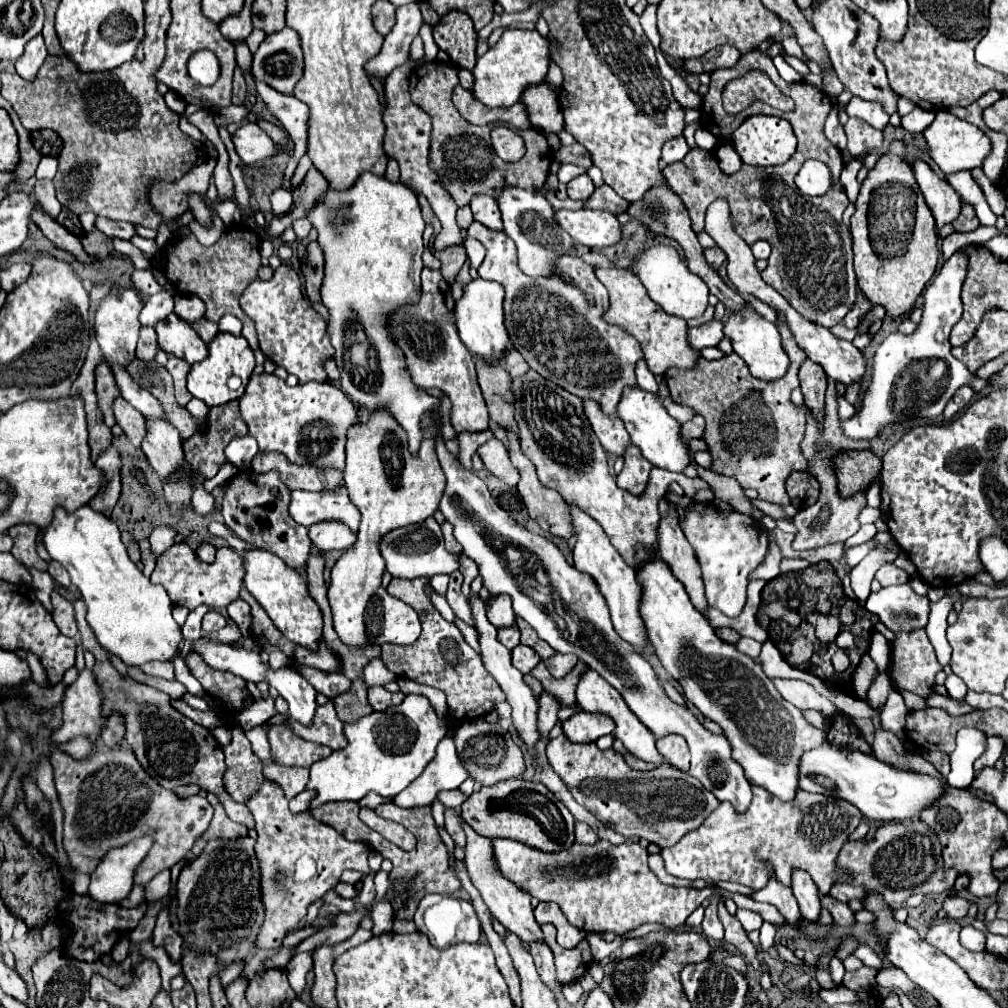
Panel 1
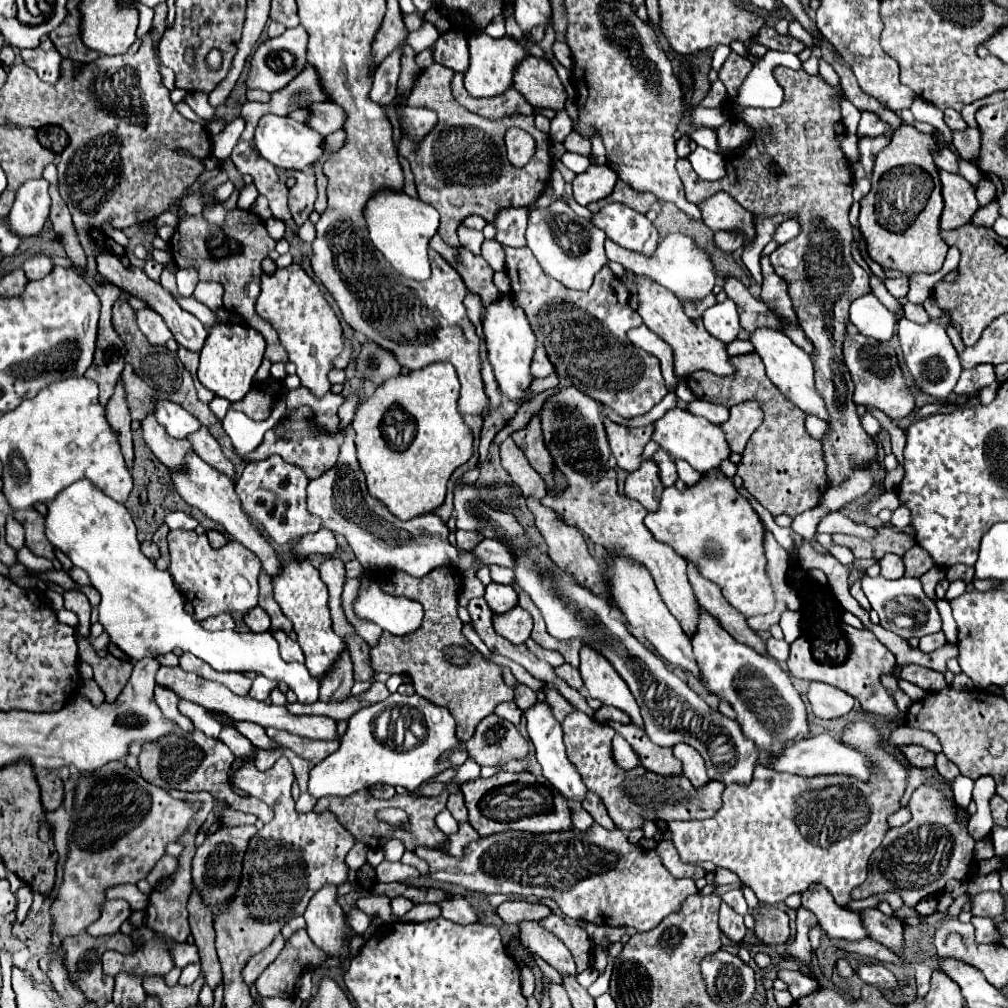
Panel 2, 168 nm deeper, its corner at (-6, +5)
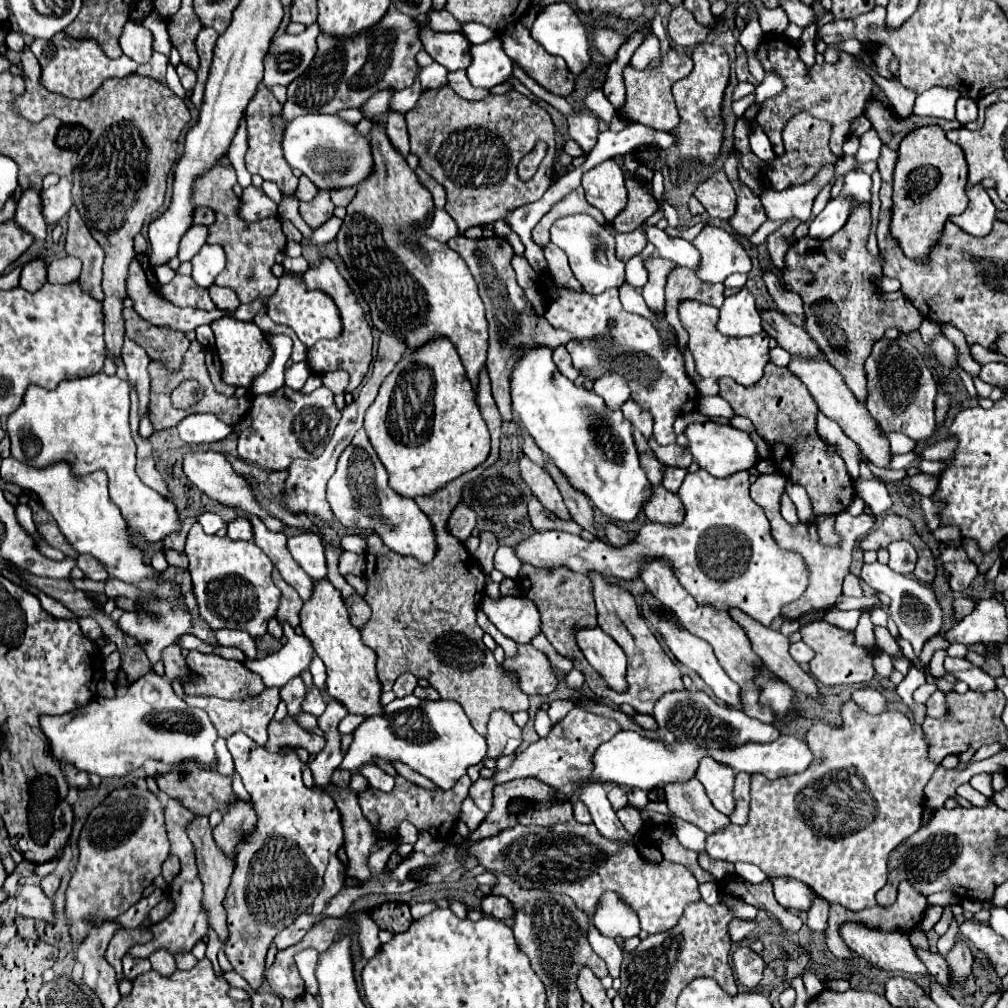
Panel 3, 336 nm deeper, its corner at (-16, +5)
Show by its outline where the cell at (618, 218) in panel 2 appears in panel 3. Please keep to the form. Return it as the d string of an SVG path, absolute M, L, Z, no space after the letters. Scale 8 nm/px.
M644 223L644 235L648 239L648 243L652 243L656 247L656 253L662 259L670 259L676 261L682 267L690 267L696 269L698 261L700 261L700 253L682 237L672 237L666 231L658 229L656 225L648 225Z

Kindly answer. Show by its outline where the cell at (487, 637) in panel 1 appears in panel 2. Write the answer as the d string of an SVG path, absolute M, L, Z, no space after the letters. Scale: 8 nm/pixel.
M546 701L536 703L532 709L526 711L526 721L528 721L528 735L536 747L536 759L542 767L542 775L550 781L550 785L554 785L570 803L582 803L586 799L586 785L582 783L582 779L578 777L578 771L574 769L574 765L570 765L566 751L564 751L564 743L562 743L562 727L560 723L554 719L550 707L546 705Z

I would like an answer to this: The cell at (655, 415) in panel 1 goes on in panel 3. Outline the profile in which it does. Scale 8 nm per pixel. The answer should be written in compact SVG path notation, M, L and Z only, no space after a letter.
M714 421L690 423L686 427L684 435L688 437L688 449L694 455L694 461L714 477L728 477L732 473L746 471L746 469L754 467L756 461L758 461L756 445L748 437L748 433L744 433L740 429L734 429L730 425L714 423Z

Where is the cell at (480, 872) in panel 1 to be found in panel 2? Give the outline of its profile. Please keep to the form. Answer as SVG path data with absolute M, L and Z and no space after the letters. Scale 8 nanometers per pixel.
M522 921L522 923L518 923L518 927L520 927L520 937L522 937L524 945L534 955L544 959L550 967L554 967L562 975L570 975L570 977L578 975L572 953L558 937L554 937L550 931L544 931L534 921Z

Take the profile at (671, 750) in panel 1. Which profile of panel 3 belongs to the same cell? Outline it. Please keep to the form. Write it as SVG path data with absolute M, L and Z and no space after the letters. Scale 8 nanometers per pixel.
M706 757L700 763L700 769L696 771L696 777L706 789L706 795L710 797L712 805L730 815L734 809L734 797L732 797L732 785L734 785L734 771L728 769L728 765L720 765L718 761L712 761L712 757Z

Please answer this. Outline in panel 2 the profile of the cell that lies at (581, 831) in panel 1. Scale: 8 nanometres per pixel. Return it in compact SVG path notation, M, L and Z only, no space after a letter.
M570 805L570 813L572 813L572 825L580 831L590 829L590 825L594 823L594 819L590 817L590 813L586 809L582 809L580 805Z

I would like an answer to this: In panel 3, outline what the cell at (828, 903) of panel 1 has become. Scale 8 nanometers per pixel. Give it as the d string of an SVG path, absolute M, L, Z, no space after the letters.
M914 947L914 953L920 957L920 961L926 965L928 973L942 985L948 985L948 963L938 955L938 953L932 953L932 951L926 951L926 949L920 949L920 947Z

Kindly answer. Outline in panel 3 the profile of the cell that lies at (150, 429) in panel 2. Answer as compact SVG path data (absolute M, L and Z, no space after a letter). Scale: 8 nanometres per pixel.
M188 451L184 453L184 461L182 461L182 467L184 467L184 473L186 477L204 493L208 495L210 499L216 499L224 505L230 505L230 507L242 507L244 511L264 519L264 523L268 525L270 531L282 531L284 529L284 523L280 523L278 519L274 519L268 511L264 511L256 501L254 501L254 495L250 491L250 485L244 481L244 477L236 475L232 465L228 463L228 459L222 455L222 453L216 453L216 451Z

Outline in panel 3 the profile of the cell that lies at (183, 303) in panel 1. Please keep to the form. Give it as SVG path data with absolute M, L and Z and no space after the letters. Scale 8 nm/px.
M212 285L208 291L210 291L210 297L212 297L212 301L216 303L218 309L234 311L240 305L240 301L238 301L238 297L236 297L236 293L232 289L226 289L226 287L220 287L220 285Z

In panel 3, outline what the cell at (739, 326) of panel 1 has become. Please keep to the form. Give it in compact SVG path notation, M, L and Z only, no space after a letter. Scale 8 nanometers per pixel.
M792 355L792 361L786 365L790 373L794 373L812 393L812 399L816 401L818 409L832 421L836 421L842 431L860 447L864 459L868 459L870 463L874 463L876 467L888 467L890 463L890 445L886 435L878 429L878 423L870 417L868 409L864 405L860 405L856 401L856 397L852 395L852 391L844 385L840 373L826 361L826 359L816 359L816 361L808 361L804 357L796 357Z

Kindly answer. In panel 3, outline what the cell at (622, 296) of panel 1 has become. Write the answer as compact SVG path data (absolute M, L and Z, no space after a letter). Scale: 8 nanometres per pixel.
M688 299L680 301L678 317L682 321L682 327L688 331L688 349L694 357L696 371L700 377L732 377L740 385L754 385L756 381L760 381L764 365L768 363L768 335L764 331L752 337L724 337L716 329L718 309Z

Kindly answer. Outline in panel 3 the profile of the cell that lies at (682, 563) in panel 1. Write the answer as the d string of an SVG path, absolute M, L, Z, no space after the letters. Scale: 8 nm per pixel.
M730 609L728 613L746 631L746 635L748 635L748 639L752 643L752 651L762 657L764 665L768 665L768 669L772 669L774 675L784 679L796 691L804 691L806 695L810 695L814 699L820 697L820 691L818 691L818 687L814 683L814 677L810 677L790 657L790 653L788 653L788 645L790 645L788 637L784 637L782 633L772 631L766 625L760 625L756 619L748 617L740 609Z

